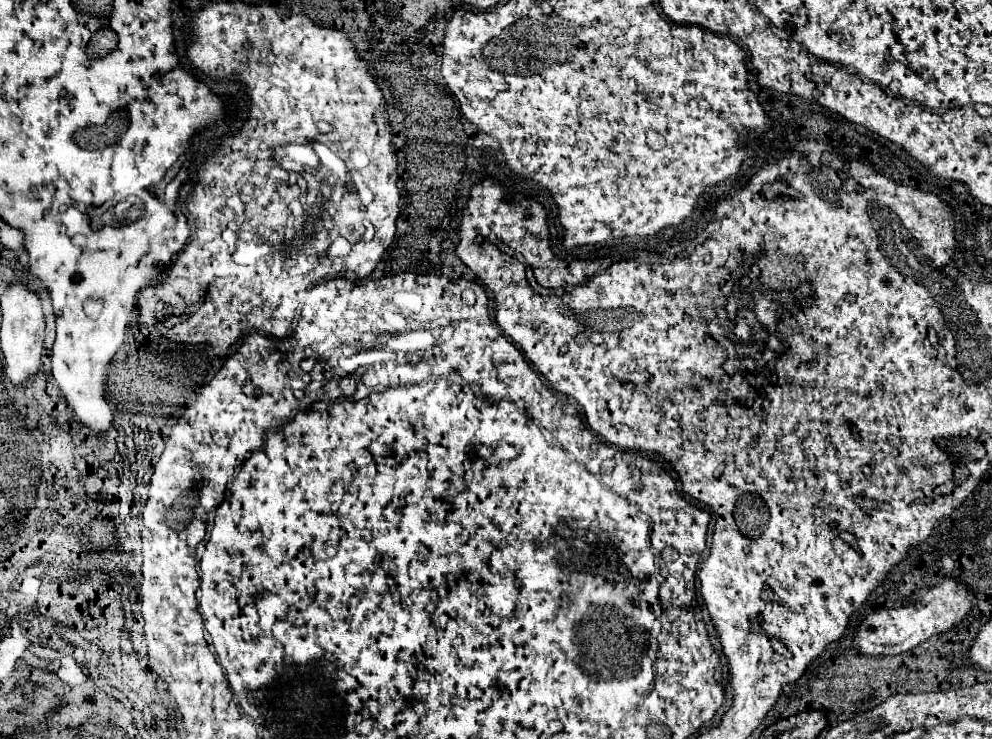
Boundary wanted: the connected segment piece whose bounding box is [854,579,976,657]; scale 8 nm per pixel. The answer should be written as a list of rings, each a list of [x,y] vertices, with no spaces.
[[[944,579],[944,583],[932,587],[922,601],[900,607],[900,609],[884,609],[878,613],[872,613],[866,617],[866,621],[860,625],[860,631],[854,639],[854,647],[864,655],[898,655],[904,651],[914,649],[916,645],[924,643],[932,635],[950,631],[956,623],[964,621],[976,605],[976,595],[966,589],[964,583],[958,583],[956,579]]]

